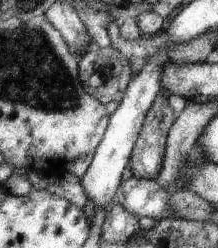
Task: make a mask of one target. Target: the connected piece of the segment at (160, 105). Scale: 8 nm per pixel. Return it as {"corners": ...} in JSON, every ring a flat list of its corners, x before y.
{"corners":[[157,95,133,147,129,166,135,177,154,179,163,168,164,152,167,150,168,132,176,122,168,97]]}

